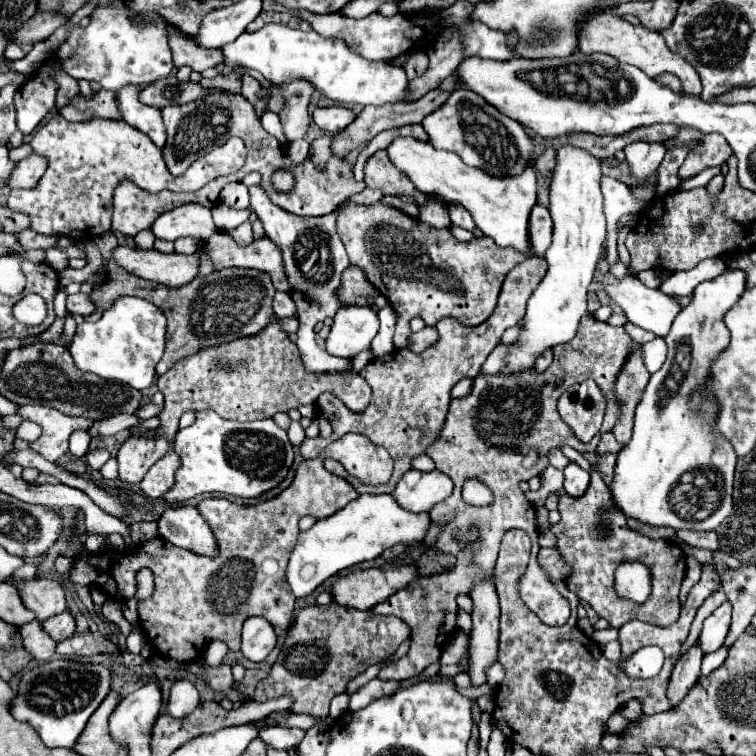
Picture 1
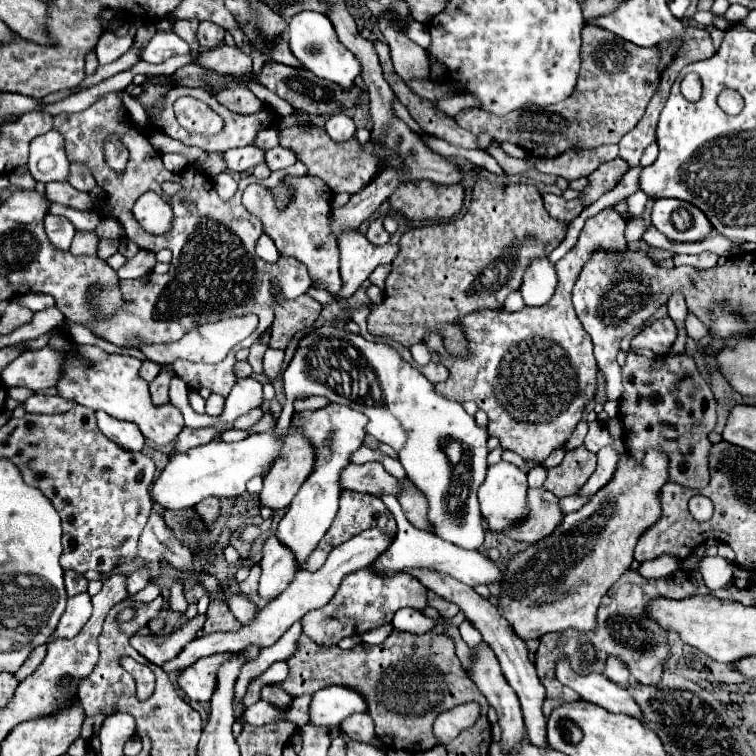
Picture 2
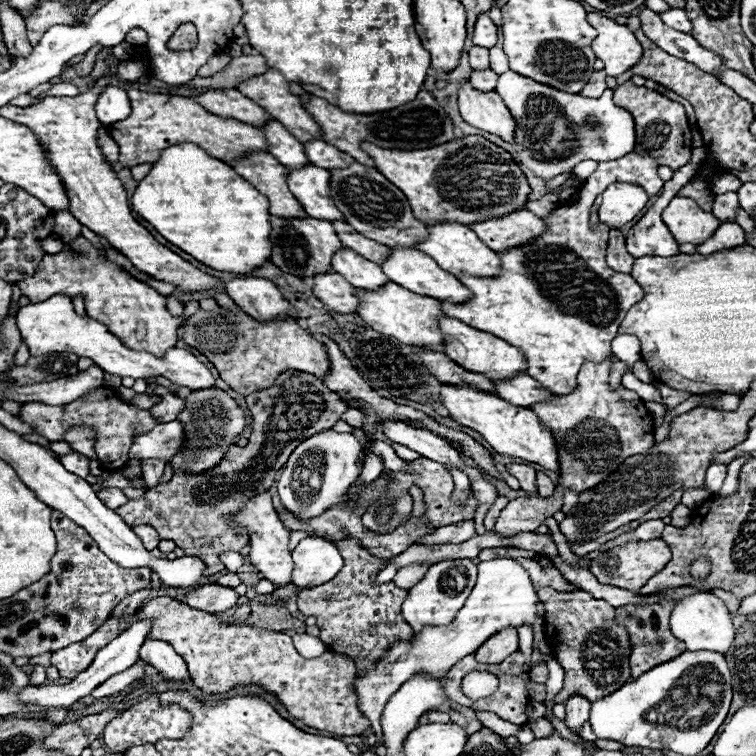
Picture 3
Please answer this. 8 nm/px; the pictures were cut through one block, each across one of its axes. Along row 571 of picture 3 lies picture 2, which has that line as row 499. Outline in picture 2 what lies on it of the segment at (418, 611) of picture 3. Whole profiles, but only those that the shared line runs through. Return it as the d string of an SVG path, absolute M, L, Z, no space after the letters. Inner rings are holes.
M324 324L300 340L282 380L286 403L276 422L276 436L287 433L296 398L318 394L326 396L330 402L360 410L370 418L366 432L398 452L408 480L428 498L428 520L434 524L434 534L468 550L478 550L482 546L484 530L480 526L476 490L484 482L488 468L488 432L476 426L462 404L438 394L436 384L410 366L392 346L368 342L364 336L340 330L332 324ZM330 340L334 340L334 346L330 346ZM452 440L458 440L462 446L462 460L458 464L452 464L446 454L446 446ZM450 496L460 500L458 510L450 510Z

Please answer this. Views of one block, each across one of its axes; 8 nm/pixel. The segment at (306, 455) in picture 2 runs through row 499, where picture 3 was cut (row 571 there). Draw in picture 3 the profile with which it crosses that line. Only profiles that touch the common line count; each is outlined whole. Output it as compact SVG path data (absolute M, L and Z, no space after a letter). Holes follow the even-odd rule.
M264 492L262 496L256 496L254 500L250 500L250 504L246 508L242 508L242 512L236 512L234 522L238 526L246 526L250 532L250 562L258 568L258 572L264 574L266 580L270 580L274 586L284 586L292 582L292 570L294 570L294 562L288 550L288 542L290 542L290 530L284 528L282 520L278 518L274 506L272 506L272 498L268 492Z

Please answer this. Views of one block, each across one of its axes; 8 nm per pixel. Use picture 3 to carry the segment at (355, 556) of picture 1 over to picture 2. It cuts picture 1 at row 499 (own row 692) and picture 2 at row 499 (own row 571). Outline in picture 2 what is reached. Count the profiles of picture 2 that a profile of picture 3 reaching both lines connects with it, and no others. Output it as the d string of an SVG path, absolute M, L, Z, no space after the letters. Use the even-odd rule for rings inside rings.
M504 460L494 466L488 466L486 480L478 488L478 502L480 502L482 516L488 520L492 532L502 532L506 526L512 526L522 518L526 518L528 512L526 490L528 490L528 482L526 482L526 472L522 468Z

